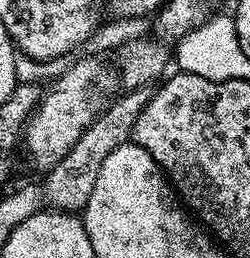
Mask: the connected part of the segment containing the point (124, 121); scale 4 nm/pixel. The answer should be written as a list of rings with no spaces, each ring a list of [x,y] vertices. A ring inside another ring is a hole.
[[[148,87],[131,88],[121,95],[125,96],[119,97],[114,104],[112,101],[101,115],[91,122],[91,126],[83,130],[79,142],[71,146],[69,153],[44,173],[43,200],[50,209],[70,214],[84,213],[87,202],[91,198],[91,190],[95,190],[95,178],[99,178],[99,170],[103,162],[107,162],[109,155],[119,150],[119,146],[130,143],[135,118],[139,118],[143,106],[147,106],[151,92]]]

